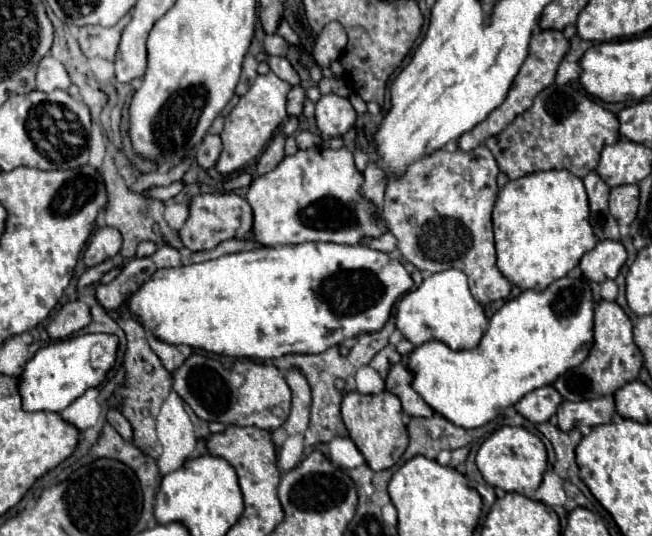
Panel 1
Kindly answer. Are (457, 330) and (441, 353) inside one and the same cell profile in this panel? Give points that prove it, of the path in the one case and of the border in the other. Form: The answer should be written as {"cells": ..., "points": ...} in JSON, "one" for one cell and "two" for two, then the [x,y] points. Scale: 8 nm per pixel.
{"cells":"two","points":[[416,347],[431,342],[431,340],[440,340],[454,351],[474,350],[487,331],[489,317]]}

